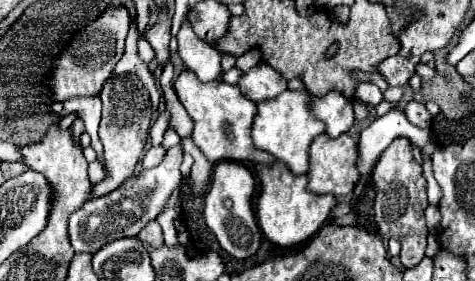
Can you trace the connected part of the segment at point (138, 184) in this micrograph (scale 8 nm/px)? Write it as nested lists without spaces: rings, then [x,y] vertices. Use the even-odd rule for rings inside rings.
[[[180,145],[172,147],[166,151],[164,161],[148,171],[140,171],[136,177],[130,177],[124,181],[116,191],[98,197],[98,199],[88,199],[80,211],[74,211],[68,219],[70,227],[70,243],[76,253],[96,253],[100,247],[106,243],[112,243],[116,239],[124,237],[136,237],[144,225],[154,221],[162,211],[172,193],[180,187],[182,183],[182,173],[180,173],[180,163],[182,163],[182,149]],[[96,217],[98,223],[94,229],[90,229],[88,219]]]

